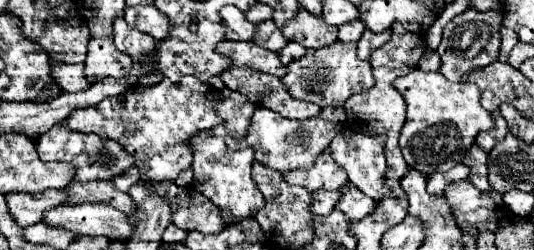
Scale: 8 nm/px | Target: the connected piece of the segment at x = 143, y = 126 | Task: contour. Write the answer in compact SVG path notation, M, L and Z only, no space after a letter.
M183 77L179 83L163 79L159 85L143 89L131 87L121 95L103 99L97 107L73 111L63 125L79 133L95 133L117 141L135 159L135 167L143 181L175 181L183 169L191 167L193 153L187 141L203 129L211 129L221 119L213 109L217 103L217 89L199 81L197 77Z

